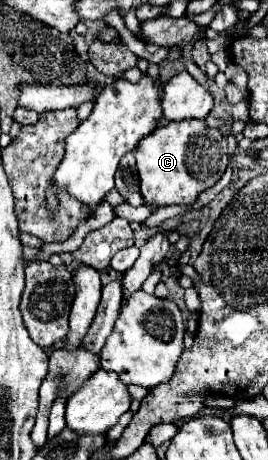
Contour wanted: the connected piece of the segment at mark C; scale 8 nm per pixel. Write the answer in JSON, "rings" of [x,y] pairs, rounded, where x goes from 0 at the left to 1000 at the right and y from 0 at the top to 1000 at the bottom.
{"rings":[[[675,261],[586,274],[534,309],[519,309],[511,330],[511,374],[519,409],[541,443],[556,448],[713,448],[735,426],[787,409],[847,365],[847,304],[840,296],[780,278],[757,261]]]}

